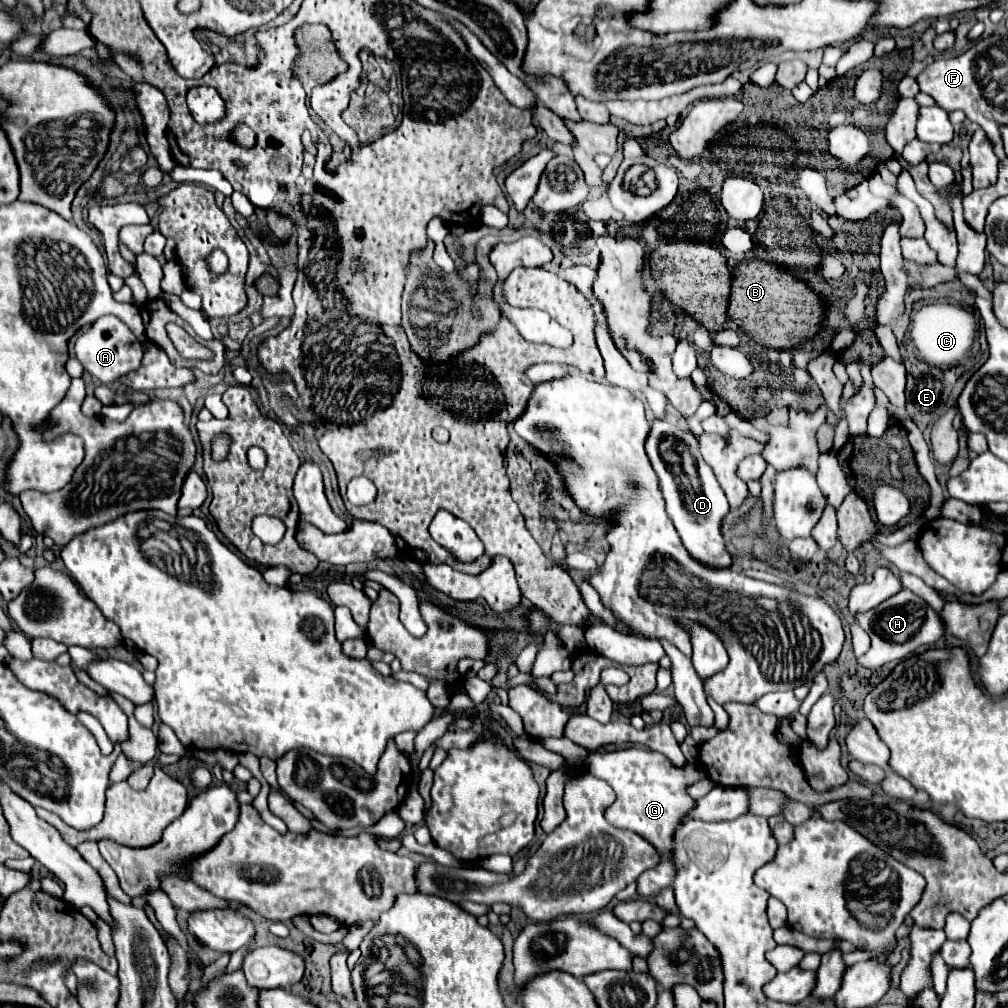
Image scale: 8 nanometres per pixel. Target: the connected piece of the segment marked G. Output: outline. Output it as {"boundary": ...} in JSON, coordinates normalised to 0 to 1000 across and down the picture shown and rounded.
{"boundary":[[[635,740],[609,746],[585,746],[579,752],[579,760],[591,772],[601,774],[613,790],[611,796],[601,804],[601,813],[611,821],[621,821],[637,831],[643,831],[643,835],[655,839],[655,843],[665,843],[671,815],[675,815],[675,812],[687,804],[687,798],[690,798],[679,788],[679,780],[683,780],[683,776],[700,772],[698,764],[688,756],[679,760],[679,764],[669,764],[669,760],[663,758],[655,746]]]}

